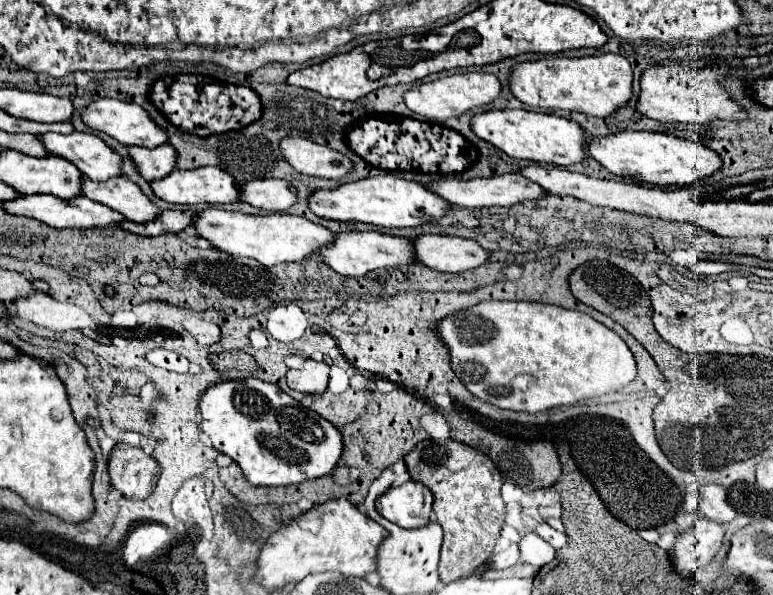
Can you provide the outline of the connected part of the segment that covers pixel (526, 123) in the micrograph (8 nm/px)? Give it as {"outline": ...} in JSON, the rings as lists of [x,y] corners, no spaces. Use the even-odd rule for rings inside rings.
{"outline":[[[489,110],[471,120],[473,132],[503,150],[505,154],[521,160],[531,160],[539,164],[555,164],[555,166],[571,166],[581,164],[589,158],[589,144],[591,136],[573,120],[543,114],[543,112],[529,112],[529,110]]]}

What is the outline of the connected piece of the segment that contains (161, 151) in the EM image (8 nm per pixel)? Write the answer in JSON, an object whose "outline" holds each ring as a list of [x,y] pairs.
{"outline":[[[161,144],[155,148],[129,148],[131,158],[135,160],[141,176],[145,180],[161,180],[167,178],[173,170],[177,170],[177,152],[173,152],[173,146]]]}

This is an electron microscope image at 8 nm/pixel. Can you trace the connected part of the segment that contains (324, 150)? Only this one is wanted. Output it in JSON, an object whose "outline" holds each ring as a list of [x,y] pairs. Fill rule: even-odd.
{"outline":[[[285,138],[283,158],[297,172],[317,178],[341,180],[345,174],[351,174],[355,170],[355,162],[351,162],[351,158],[345,154],[305,138]]]}

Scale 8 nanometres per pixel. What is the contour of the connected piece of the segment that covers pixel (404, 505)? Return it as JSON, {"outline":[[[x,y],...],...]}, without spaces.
{"outline":[[[413,480],[387,490],[377,502],[377,512],[401,528],[427,526],[431,522],[431,508],[433,492]]]}

